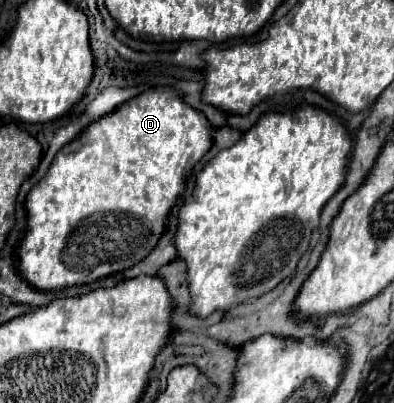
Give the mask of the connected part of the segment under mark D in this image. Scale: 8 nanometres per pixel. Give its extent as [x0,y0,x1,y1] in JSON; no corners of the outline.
[17,86,213,290]

